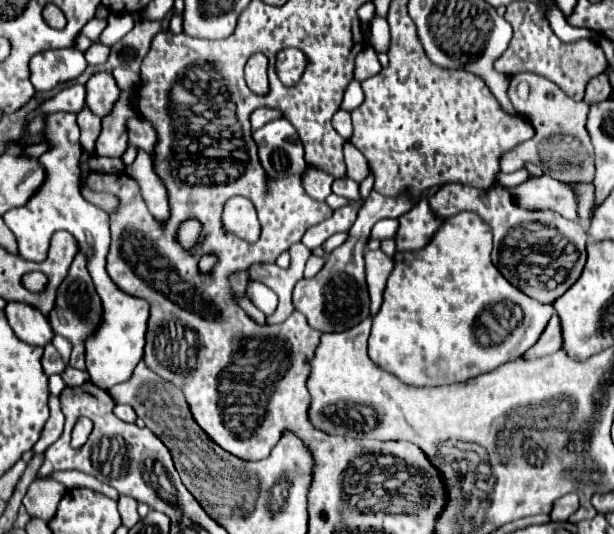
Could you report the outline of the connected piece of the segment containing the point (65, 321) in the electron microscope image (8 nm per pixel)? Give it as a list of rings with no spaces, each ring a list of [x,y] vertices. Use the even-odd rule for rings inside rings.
[[[81,254],[75,256],[75,260],[69,266],[67,276],[63,278],[63,282],[57,288],[57,298],[55,298],[55,306],[49,312],[49,318],[53,322],[53,330],[57,330],[57,334],[65,336],[71,340],[73,344],[73,352],[71,352],[71,362],[67,366],[71,368],[79,368],[85,370],[85,352],[83,352],[83,342],[85,338],[97,328],[97,322],[101,320],[101,300],[97,298],[95,286],[85,270],[85,258],[81,258]]]

